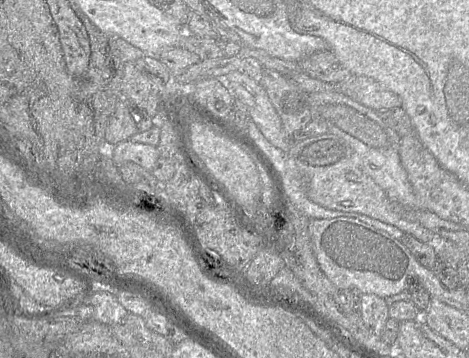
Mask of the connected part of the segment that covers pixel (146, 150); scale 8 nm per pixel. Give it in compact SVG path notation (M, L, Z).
M126 140L115 145L110 156L116 164L134 162L152 172L160 154L156 146Z

